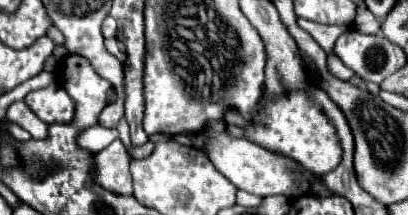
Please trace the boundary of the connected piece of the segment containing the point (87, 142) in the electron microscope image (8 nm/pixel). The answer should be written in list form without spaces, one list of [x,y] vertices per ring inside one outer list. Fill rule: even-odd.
[[[93,125],[83,129],[83,133],[79,133],[79,147],[87,149],[91,153],[99,153],[101,149],[105,149],[111,141],[117,139],[117,129],[107,129],[101,125]]]

